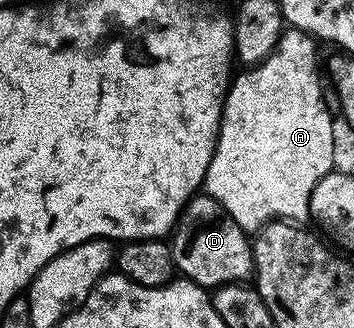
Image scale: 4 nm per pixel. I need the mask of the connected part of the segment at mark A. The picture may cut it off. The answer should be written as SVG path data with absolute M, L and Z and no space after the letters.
M288 27L279 37L277 46L261 61L261 63L248 67L243 73L232 79L231 87L227 89L227 97L223 103L223 121L219 123L219 140L215 144L215 153L211 159L213 165L213 180L215 176L215 189L213 195L217 202L243 227L244 232L254 234L265 224L273 220L288 222L306 221L311 214L311 195L313 186L321 182L328 172L336 167L335 164L335 124L331 121L331 112L327 109L327 100L323 97L323 88L319 85L319 72L321 76L321 56L317 49L315 37L293 27Z

